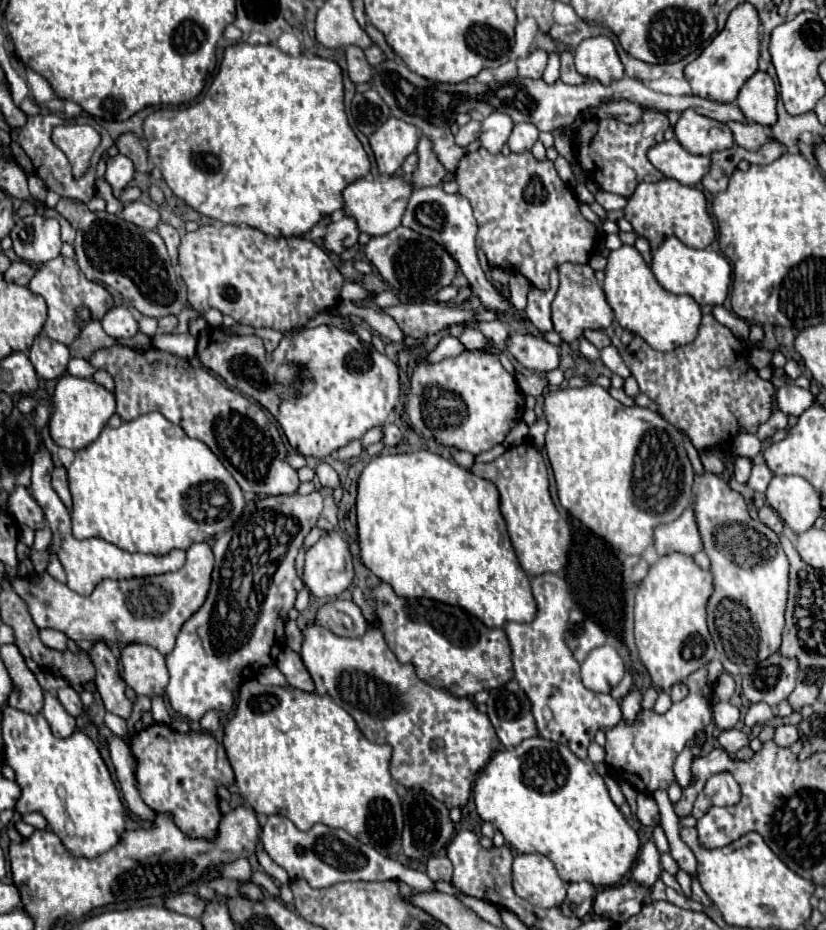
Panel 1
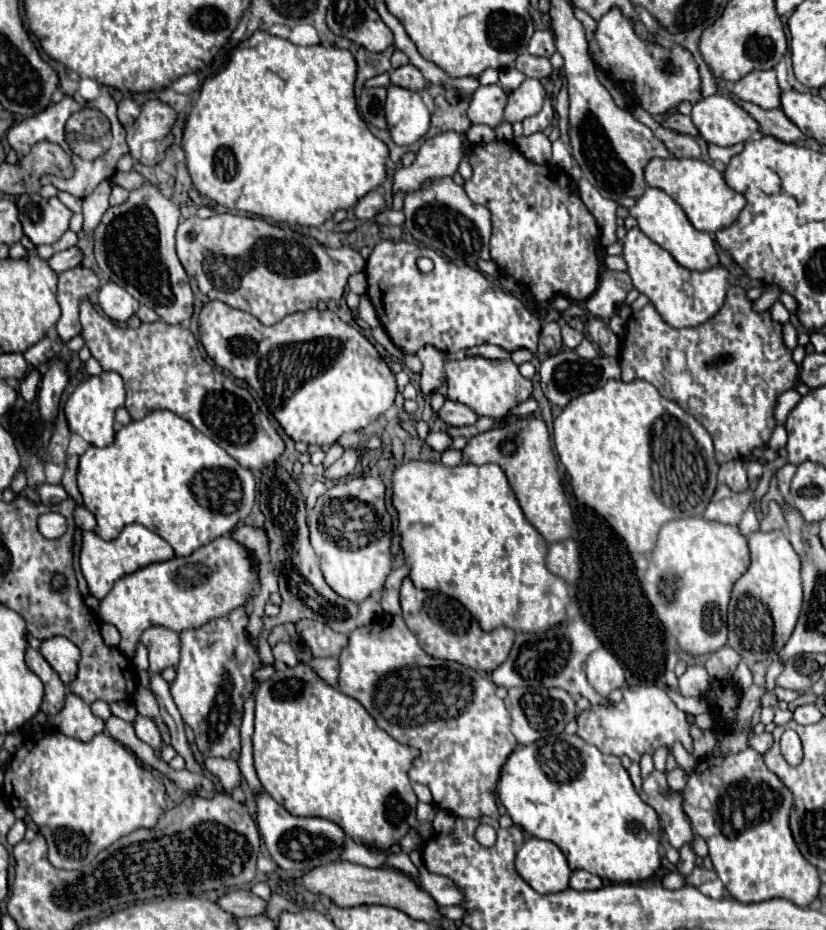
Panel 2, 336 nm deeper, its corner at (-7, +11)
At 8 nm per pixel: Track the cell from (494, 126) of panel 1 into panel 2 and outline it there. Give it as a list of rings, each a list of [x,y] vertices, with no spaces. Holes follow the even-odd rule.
[[[525,78],[523,84],[509,96],[505,106],[507,122],[521,122],[527,116],[535,116],[545,100],[545,86],[537,78]]]

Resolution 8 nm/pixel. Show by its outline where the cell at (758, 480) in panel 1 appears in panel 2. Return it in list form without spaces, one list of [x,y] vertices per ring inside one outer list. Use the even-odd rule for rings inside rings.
[[[785,464],[781,470],[777,470],[779,492],[781,492],[785,498],[789,496],[789,484],[791,484],[791,478],[795,476],[795,470],[797,470],[797,466],[793,466],[793,464]]]

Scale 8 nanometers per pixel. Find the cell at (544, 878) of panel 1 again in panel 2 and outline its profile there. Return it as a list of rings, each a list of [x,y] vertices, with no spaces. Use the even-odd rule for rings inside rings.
[[[529,838],[517,852],[515,868],[519,876],[539,894],[561,892],[569,888],[571,868],[563,852],[547,840]]]

